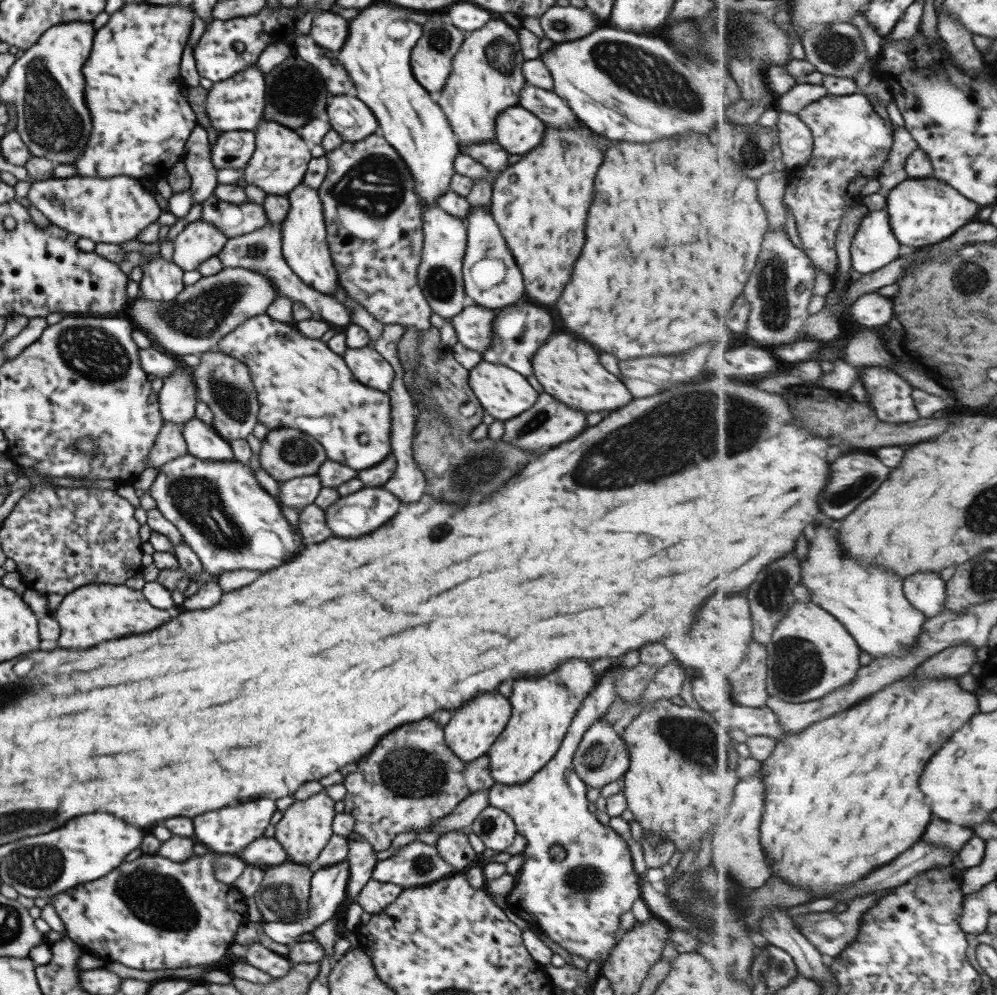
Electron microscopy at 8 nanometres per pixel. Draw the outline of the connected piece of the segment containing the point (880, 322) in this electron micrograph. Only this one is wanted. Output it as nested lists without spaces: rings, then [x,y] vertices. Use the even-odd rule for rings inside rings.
[[[876,292],[868,293],[851,304],[850,316],[860,324],[874,329],[890,324],[895,316],[896,303],[893,297]]]

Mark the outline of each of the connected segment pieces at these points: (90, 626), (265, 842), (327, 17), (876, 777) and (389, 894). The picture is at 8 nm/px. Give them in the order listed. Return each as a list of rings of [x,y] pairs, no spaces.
[[[90,584],[78,587],[66,594],[62,604],[56,610],[56,620],[60,622],[60,648],[92,648],[98,642],[106,642],[112,638],[122,638],[128,634],[150,632],[162,624],[166,624],[172,614],[170,610],[154,608],[146,602],[146,597],[140,590],[130,590],[125,584]]]
[[[262,836],[246,846],[244,852],[237,856],[246,864],[267,868],[289,862],[286,850],[275,837]]]
[[[322,12],[314,16],[309,34],[318,46],[339,52],[348,38],[348,21],[336,13]]]
[[[902,680],[898,684],[888,686],[880,694],[872,696],[870,700],[862,702],[860,706],[852,708],[850,712],[842,712],[834,718],[818,722],[818,724],[810,726],[800,734],[785,735],[780,738],[778,748],[765,761],[763,766],[768,793],[766,794],[766,822],[762,826],[762,844],[764,844],[768,856],[774,862],[776,876],[784,878],[784,882],[788,882],[788,884],[796,884],[796,886],[802,886],[802,888],[812,888],[812,892],[816,892],[818,898],[820,898],[822,894],[832,894],[832,892],[840,892],[840,890],[850,888],[850,884],[860,882],[866,876],[870,876],[872,872],[892,864],[906,850],[910,850],[914,844],[922,841],[932,818],[934,818],[934,810],[928,804],[926,794],[920,790],[920,776],[924,774],[924,770],[926,770],[928,762],[934,758],[934,754],[940,752],[944,748],[944,744],[954,736],[954,732],[964,728],[968,724],[968,720],[972,720],[972,716],[978,714],[978,712],[980,712],[978,696],[966,692],[958,684],[958,680],[934,680],[934,682],[928,682],[928,684],[920,684],[920,686],[912,686],[910,680]]]
[[[370,879],[362,887],[358,898],[354,901],[355,905],[368,914],[378,914],[389,904],[392,904],[403,891],[403,887],[387,883],[378,882]]]

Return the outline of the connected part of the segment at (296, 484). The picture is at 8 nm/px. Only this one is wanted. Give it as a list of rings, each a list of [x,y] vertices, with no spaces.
[[[317,474],[279,481],[279,484],[279,504],[288,508],[296,508],[296,510],[302,510],[305,506],[314,504],[314,499],[323,487]]]

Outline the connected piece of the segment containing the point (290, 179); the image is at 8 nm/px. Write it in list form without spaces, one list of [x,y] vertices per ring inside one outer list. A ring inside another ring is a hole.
[[[261,120],[255,134],[255,151],[244,167],[244,180],[247,185],[256,186],[268,195],[283,196],[303,184],[308,161],[312,159],[311,145],[296,131],[279,122]]]

